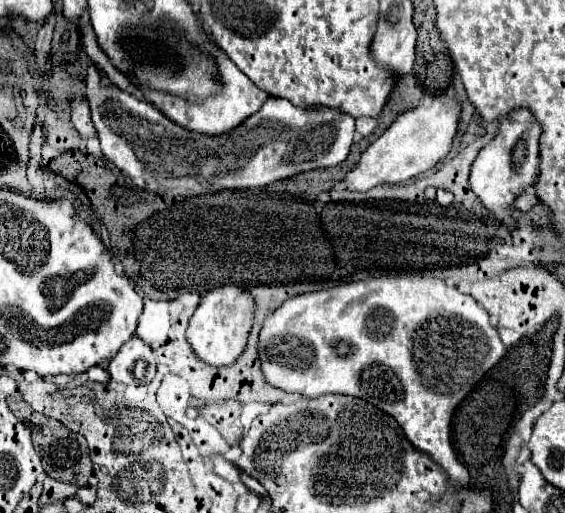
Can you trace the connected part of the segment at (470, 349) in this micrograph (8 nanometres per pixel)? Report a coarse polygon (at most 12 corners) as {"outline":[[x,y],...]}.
{"outline":[[386,275],[264,319],[270,385],[376,403],[458,487],[454,409],[504,355],[478,301]]}

